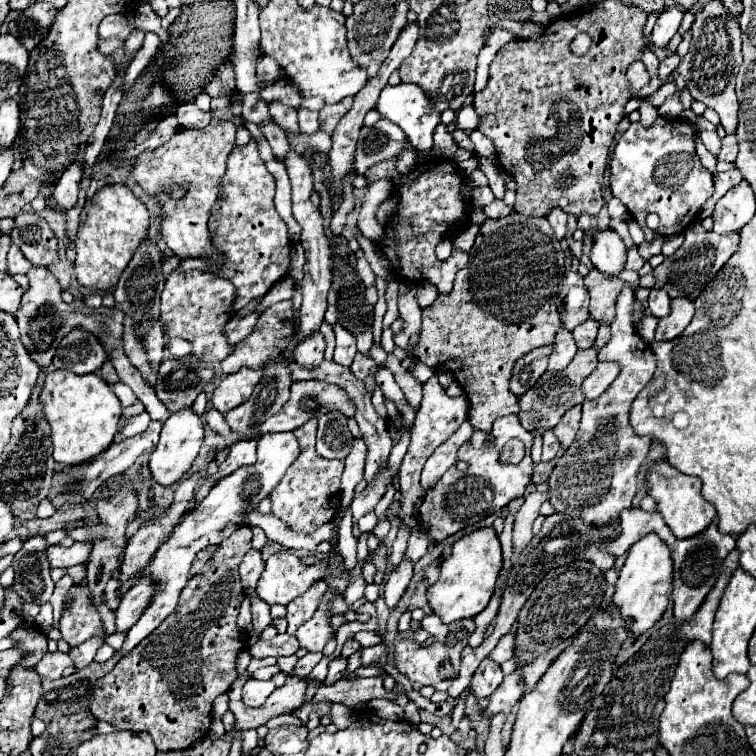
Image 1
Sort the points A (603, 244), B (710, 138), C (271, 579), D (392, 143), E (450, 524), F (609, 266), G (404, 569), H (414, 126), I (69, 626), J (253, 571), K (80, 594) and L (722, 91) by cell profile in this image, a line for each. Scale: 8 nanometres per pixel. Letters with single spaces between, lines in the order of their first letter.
A F
B
C
D
E
G
H
I K
J
L

